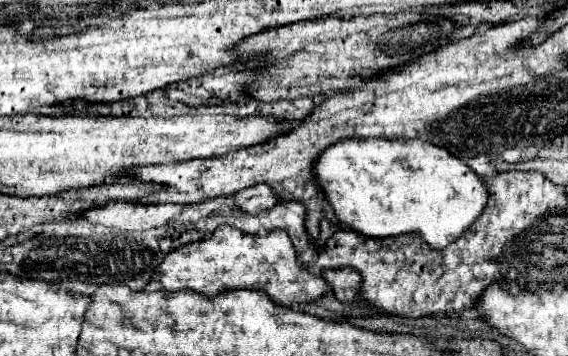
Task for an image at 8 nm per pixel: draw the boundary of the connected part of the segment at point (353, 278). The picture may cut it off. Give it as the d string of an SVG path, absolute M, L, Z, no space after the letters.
M337 269L337 271L323 271L325 281L331 285L335 297L343 303L353 303L357 299L357 285L359 277L353 269Z

